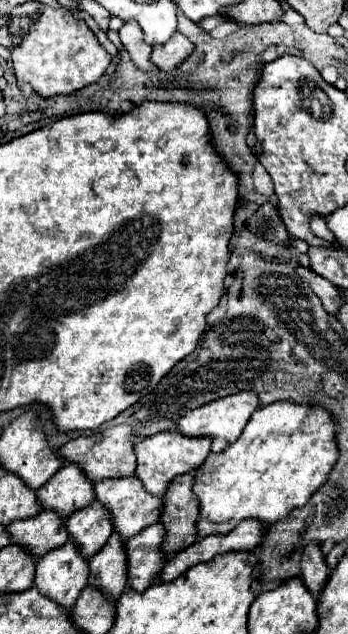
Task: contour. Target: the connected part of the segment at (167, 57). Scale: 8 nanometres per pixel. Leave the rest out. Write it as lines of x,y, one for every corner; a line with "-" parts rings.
175,33
165,45
153,45
153,63
165,73
173,73
193,51
195,45
183,33

